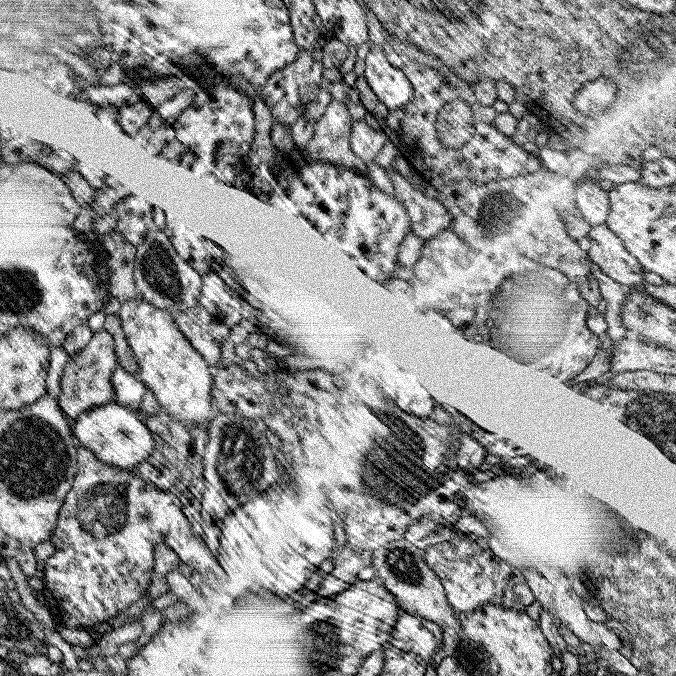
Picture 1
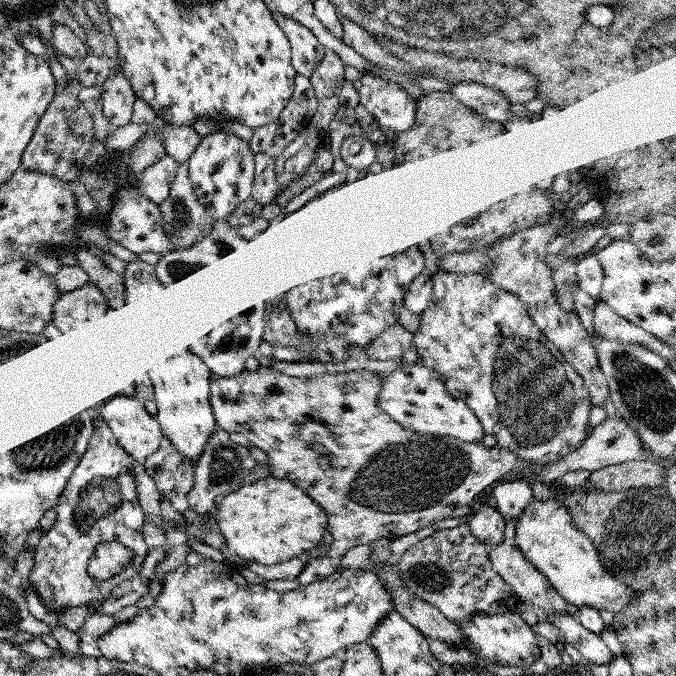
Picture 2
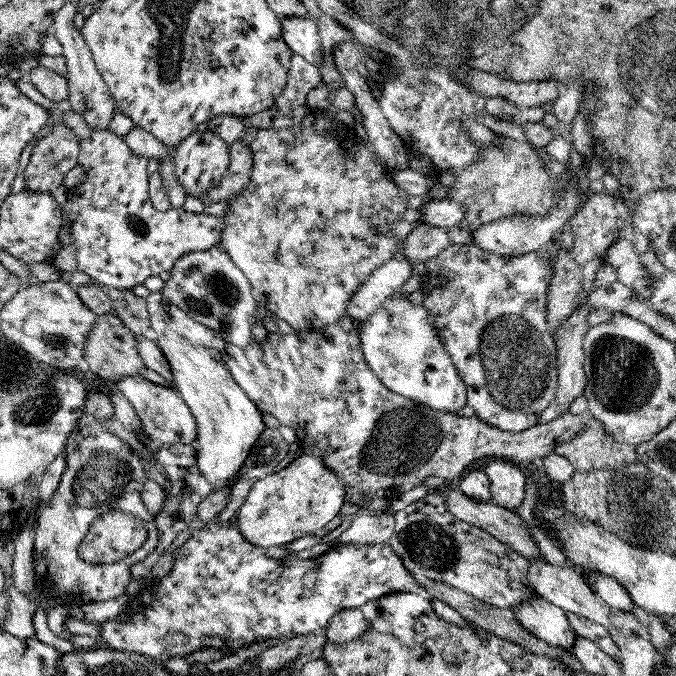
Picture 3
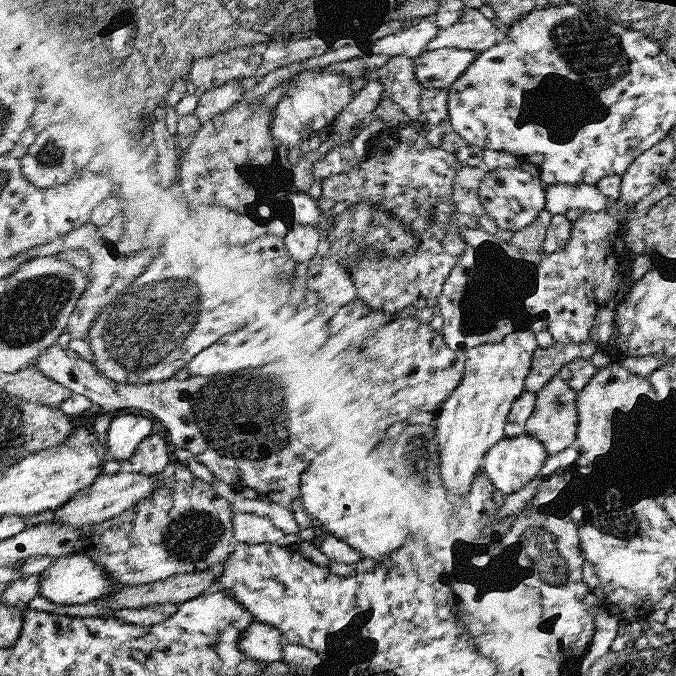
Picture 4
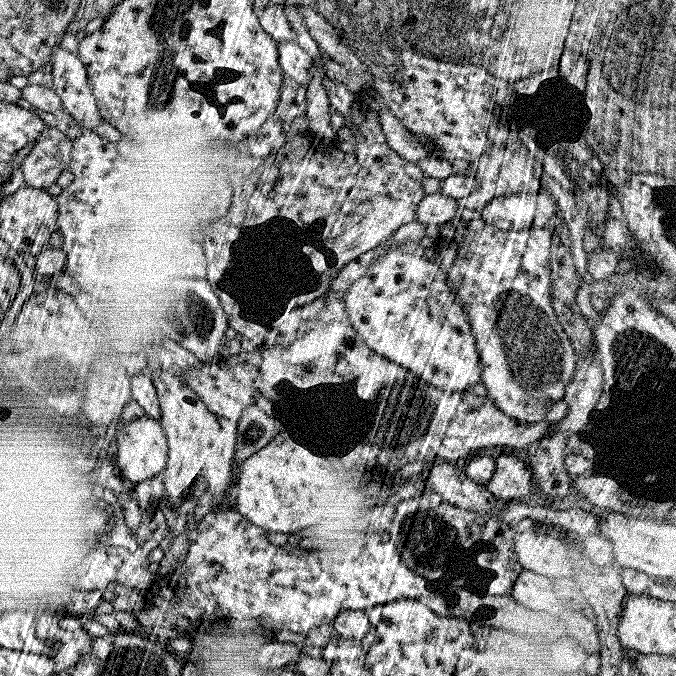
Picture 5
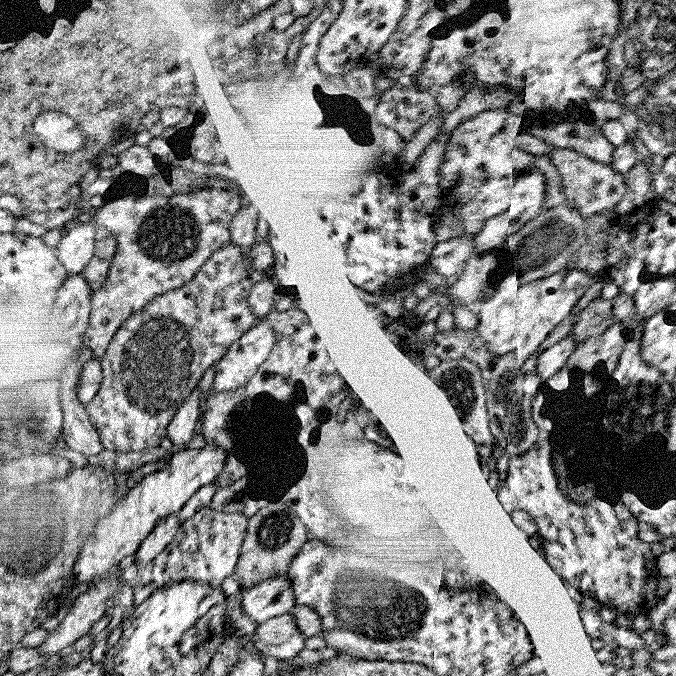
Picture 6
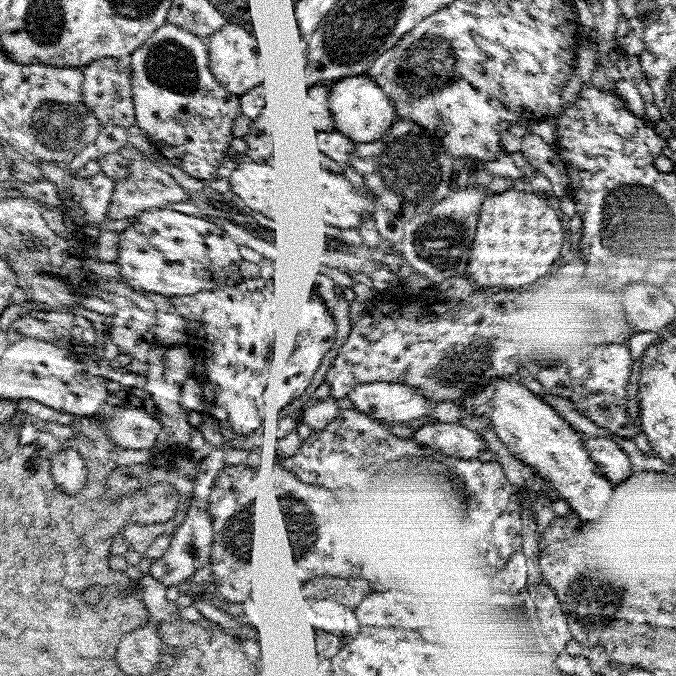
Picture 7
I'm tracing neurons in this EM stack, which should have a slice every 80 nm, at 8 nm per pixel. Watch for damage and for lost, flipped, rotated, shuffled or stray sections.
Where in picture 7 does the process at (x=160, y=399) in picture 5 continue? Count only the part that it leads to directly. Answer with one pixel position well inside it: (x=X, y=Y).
(x=263, y=188)

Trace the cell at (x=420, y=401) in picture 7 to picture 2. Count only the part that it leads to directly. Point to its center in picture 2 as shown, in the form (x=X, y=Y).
(x=415, y=398)

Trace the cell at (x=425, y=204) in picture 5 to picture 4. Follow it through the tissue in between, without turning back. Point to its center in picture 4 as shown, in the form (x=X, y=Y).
(x=303, y=243)

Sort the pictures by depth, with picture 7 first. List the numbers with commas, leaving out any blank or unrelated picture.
7, 6, 1, 2, 4, 3, 5

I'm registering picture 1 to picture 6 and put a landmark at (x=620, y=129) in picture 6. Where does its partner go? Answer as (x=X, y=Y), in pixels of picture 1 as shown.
(x=122, y=119)

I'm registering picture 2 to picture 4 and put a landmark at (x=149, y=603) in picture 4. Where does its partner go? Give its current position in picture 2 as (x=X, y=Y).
(x=451, y=641)

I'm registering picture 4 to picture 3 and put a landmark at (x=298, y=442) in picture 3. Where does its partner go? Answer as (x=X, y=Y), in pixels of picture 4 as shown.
(x=384, y=436)

